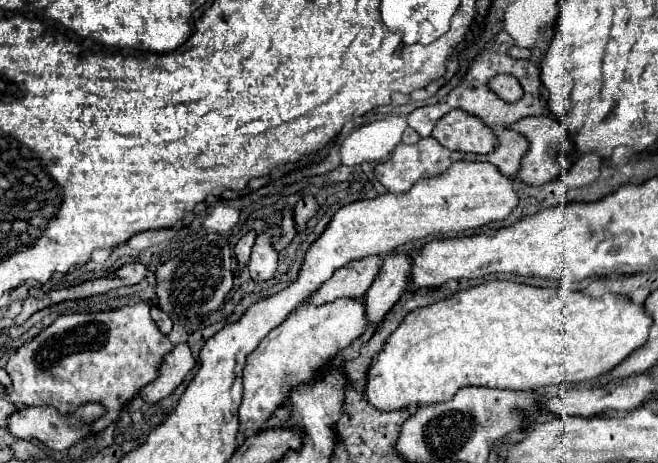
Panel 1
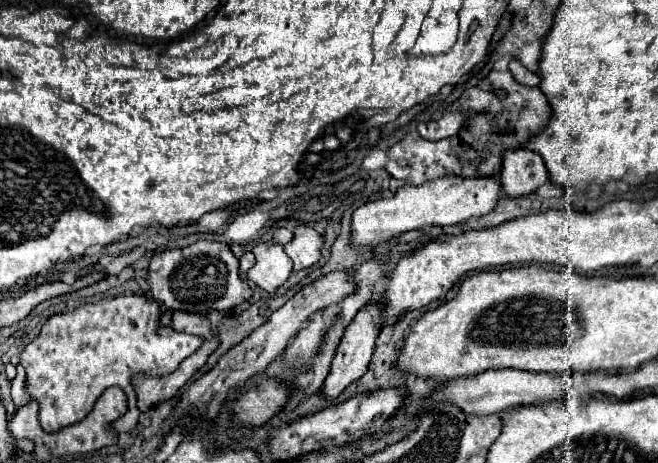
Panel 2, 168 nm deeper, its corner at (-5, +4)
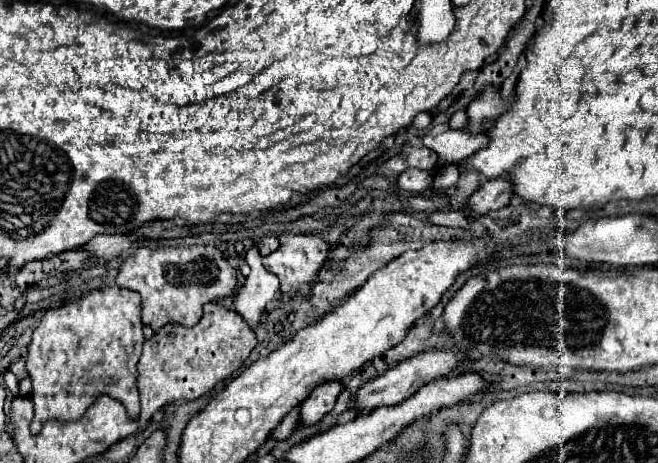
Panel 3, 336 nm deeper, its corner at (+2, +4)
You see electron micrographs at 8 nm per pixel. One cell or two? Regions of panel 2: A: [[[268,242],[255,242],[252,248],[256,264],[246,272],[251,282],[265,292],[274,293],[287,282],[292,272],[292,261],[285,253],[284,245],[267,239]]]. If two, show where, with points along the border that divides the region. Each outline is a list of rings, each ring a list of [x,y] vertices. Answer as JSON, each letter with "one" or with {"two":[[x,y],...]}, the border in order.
{"A":"one"}

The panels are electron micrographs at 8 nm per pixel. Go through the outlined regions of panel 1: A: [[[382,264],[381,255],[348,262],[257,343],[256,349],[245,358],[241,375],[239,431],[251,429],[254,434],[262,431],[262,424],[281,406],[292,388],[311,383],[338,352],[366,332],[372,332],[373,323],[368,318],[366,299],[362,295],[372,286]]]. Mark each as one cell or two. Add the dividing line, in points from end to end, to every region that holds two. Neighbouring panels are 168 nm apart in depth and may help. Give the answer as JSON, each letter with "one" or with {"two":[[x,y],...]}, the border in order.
{"A":{"two":[[361,296],[345,295],[327,302],[318,303],[309,300]]}}

